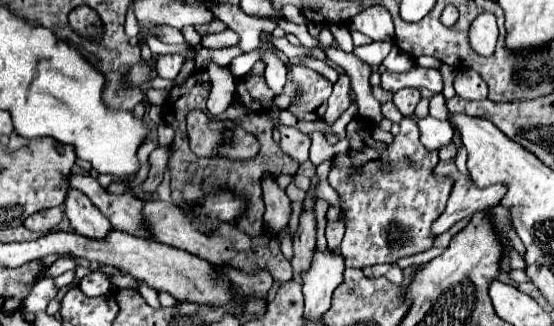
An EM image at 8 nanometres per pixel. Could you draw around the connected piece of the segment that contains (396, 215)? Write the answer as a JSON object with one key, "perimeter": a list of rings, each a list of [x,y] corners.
{"perimeter":[[[404,116],[400,122],[400,132],[394,136],[394,142],[388,146],[386,152],[378,154],[372,148],[366,152],[346,152],[332,160],[330,170],[330,184],[340,194],[342,210],[348,218],[346,234],[340,246],[340,254],[350,268],[364,268],[372,264],[396,262],[402,256],[418,254],[432,248],[434,236],[430,236],[430,224],[442,214],[450,194],[450,180],[432,176],[432,168],[438,164],[438,152],[428,152],[418,140],[418,126],[410,116]]]}

